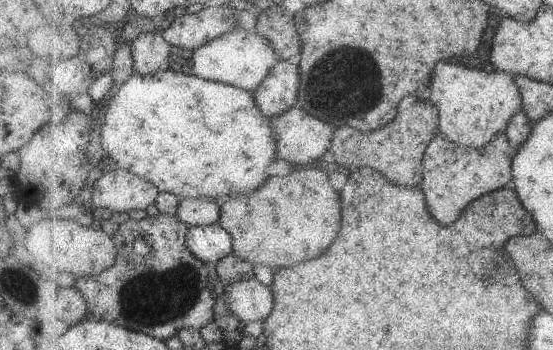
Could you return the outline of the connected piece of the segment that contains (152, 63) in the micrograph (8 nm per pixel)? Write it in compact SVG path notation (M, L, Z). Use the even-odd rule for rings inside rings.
M143 33L131 41L133 53L133 73L152 75L169 67L168 56L172 45L162 33Z

